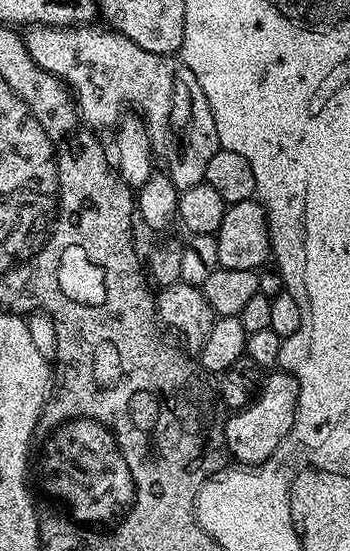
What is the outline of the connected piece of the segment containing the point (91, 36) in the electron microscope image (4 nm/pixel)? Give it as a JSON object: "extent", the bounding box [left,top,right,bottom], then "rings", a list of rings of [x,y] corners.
{"extent":[25,25,220,193],"rings":[[[37,25],[25,32],[26,51],[48,73],[61,79],[70,88],[80,118],[85,126],[91,129],[98,127],[113,128],[126,110],[126,103],[139,107],[143,111],[144,122],[150,134],[151,148],[162,147],[162,159],[166,176],[172,181],[174,188],[180,193],[184,189],[192,189],[192,185],[203,182],[206,178],[208,161],[220,150],[216,121],[212,117],[212,109],[208,105],[208,97],[204,97],[204,89],[196,81],[196,73],[188,69],[181,58],[174,55],[157,55],[140,49],[132,40],[113,30],[97,31],[94,25],[77,27],[39,27]]]}

